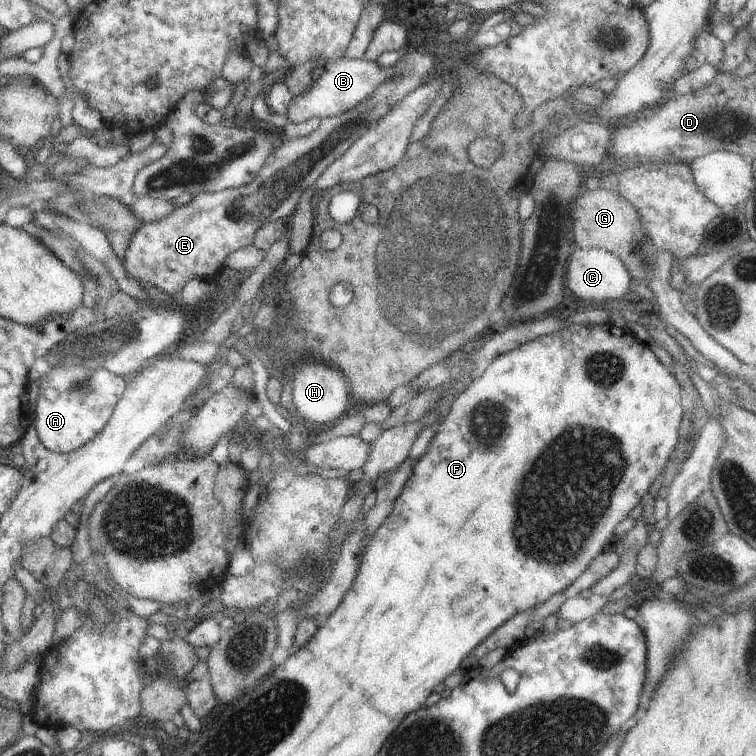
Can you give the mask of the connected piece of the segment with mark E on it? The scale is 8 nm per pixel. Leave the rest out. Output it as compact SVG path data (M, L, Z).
M405 52L395 64L395 76L381 84L377 90L371 92L369 98L355 104L353 108L337 115L322 118L313 132L301 138L288 140L282 138L276 147L267 154L265 162L261 164L257 176L249 182L235 188L226 188L217 192L199 192L192 194L193 198L186 204L173 208L165 218L139 224L139 228L129 236L125 252L125 270L127 274L139 282L149 284L169 296L177 293L191 279L214 280L224 269L225 258L235 250L251 245L253 235L261 224L269 221L285 220L297 206L301 192L311 186L325 168L338 156L341 156L350 144L365 134L369 126L373 126L381 116L385 116L399 100L405 98L412 90L426 83L437 71L439 62L431 53Z

